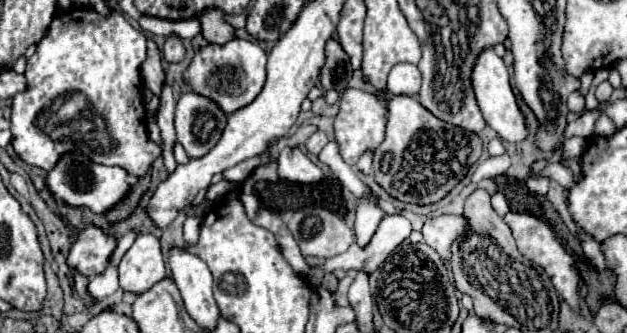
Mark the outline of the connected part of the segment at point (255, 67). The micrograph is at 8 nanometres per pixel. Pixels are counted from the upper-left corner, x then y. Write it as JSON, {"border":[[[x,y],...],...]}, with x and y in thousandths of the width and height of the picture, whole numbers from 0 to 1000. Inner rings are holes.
{"border":[[[370,114],[360,132],[332,132],[309,156],[306,186],[293,210],[290,234],[303,270],[329,294],[341,294],[354,336],[367,348],[373,330],[383,330],[386,318],[405,306],[405,294],[418,276],[424,240],[424,156],[411,132],[389,114]],[[357,204],[380,204],[380,222],[370,222],[364,246],[354,246]]]}

